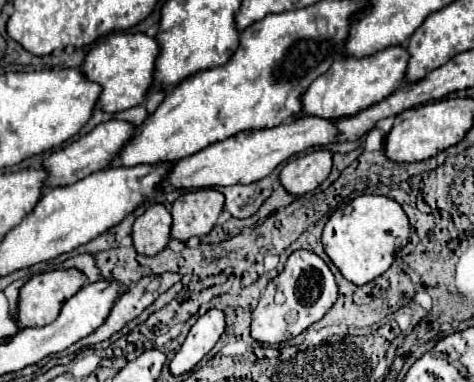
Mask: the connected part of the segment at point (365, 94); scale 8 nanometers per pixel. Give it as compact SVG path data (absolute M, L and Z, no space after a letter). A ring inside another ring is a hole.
M403 45L387 47L375 55L367 57L343 57L335 61L327 73L319 75L303 95L303 109L299 115L317 115L327 119L337 119L343 115L355 115L357 111L383 101L405 81L407 71L407 49Z

